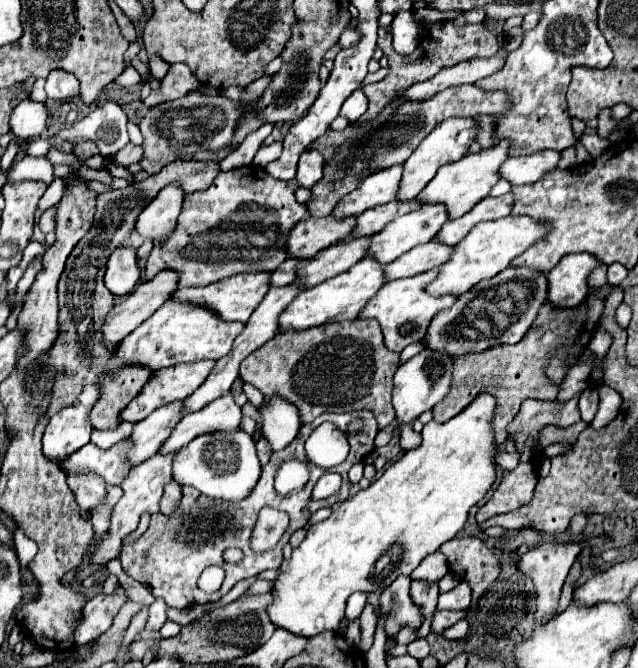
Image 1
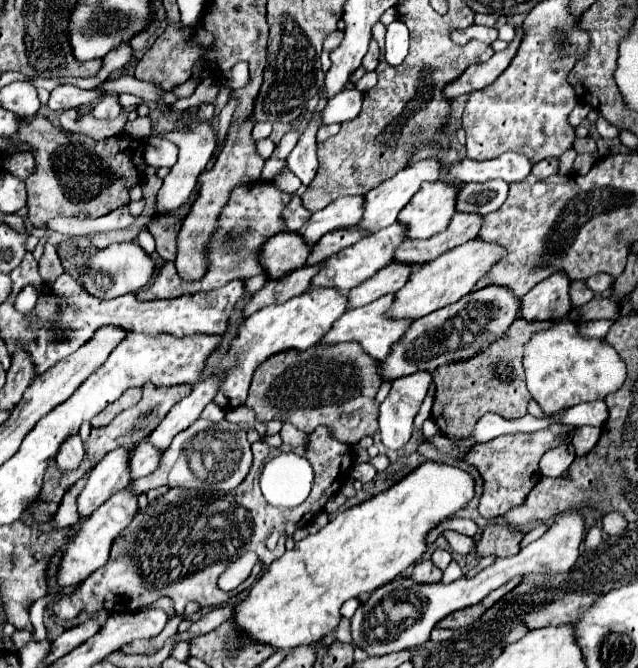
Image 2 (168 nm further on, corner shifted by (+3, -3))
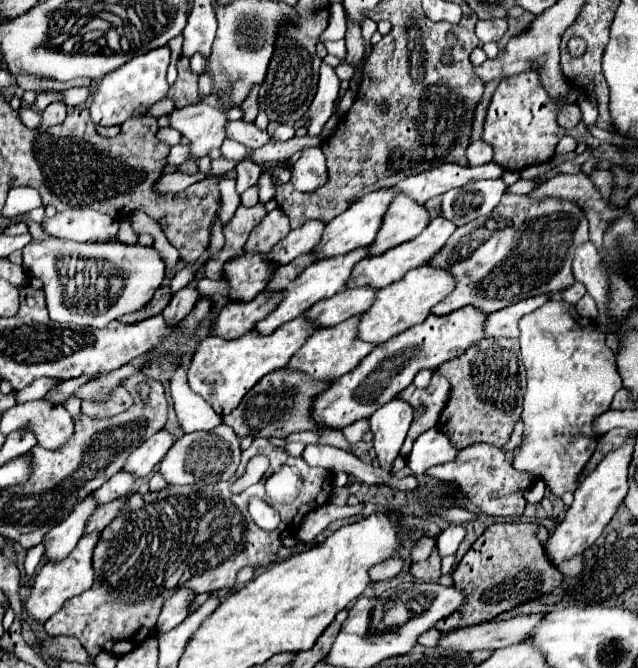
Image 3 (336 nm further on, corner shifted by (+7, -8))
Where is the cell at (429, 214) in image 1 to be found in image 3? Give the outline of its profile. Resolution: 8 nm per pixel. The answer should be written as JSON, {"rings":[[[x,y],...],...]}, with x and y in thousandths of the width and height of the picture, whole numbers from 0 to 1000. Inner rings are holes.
{"rings":[[[566,370],[566,373],[550,376],[547,382],[525,382],[522,388],[494,391],[494,394],[484,397],[462,421],[456,421],[456,424],[447,430],[447,445],[444,445],[444,451],[434,457],[434,463],[431,463],[425,472],[418,472],[412,481],[406,481],[406,484],[400,487],[400,493],[403,493],[406,499],[412,499],[412,501],[422,501],[422,496],[431,496],[437,487],[456,481],[459,475],[466,475],[466,472],[472,472],[472,469],[478,469],[478,466],[484,466],[484,460],[491,460],[497,451],[516,448],[516,445],[522,445],[525,439],[538,436],[538,433],[544,430],[544,421],[547,421],[550,409],[553,409],[553,400],[560,397],[560,391],[572,388],[575,382],[578,382],[578,370]]]}

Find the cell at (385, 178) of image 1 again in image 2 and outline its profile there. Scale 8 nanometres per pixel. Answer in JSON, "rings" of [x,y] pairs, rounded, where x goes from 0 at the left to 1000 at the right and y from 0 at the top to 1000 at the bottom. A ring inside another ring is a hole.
{"rings":[[[566,293],[528,296],[513,311],[487,320],[478,341],[472,338],[472,344],[466,344],[466,350],[472,350],[481,365],[491,365],[506,350],[513,350],[519,344],[534,344],[534,341],[556,338],[566,326],[566,302],[569,302]]]}

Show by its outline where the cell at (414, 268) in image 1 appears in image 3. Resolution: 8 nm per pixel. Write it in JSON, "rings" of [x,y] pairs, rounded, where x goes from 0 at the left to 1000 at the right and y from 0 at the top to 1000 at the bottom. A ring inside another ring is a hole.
{"rings":[[[556,430],[531,436],[528,442],[494,454],[494,460],[487,460],[478,472],[484,472],[484,478],[497,490],[519,490],[553,472],[572,469],[585,457],[591,436],[594,433],[588,430]]]}

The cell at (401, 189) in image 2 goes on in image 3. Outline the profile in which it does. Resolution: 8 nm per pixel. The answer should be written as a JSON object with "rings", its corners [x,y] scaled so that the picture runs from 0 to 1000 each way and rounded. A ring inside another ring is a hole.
{"rings":[[[597,283],[597,286],[585,286],[585,289],[575,289],[569,292],[566,298],[560,298],[544,316],[538,316],[534,322],[528,322],[513,340],[509,340],[509,349],[503,355],[503,364],[491,373],[497,379],[500,388],[513,388],[513,385],[522,385],[522,382],[538,382],[538,379],[547,379],[553,373],[563,373],[563,370],[572,370],[572,367],[582,367],[591,355],[591,346],[597,343],[597,334],[600,334],[600,325],[603,325],[603,316],[610,313],[610,304],[616,304],[616,298],[625,292],[629,286],[616,286],[613,283]]]}

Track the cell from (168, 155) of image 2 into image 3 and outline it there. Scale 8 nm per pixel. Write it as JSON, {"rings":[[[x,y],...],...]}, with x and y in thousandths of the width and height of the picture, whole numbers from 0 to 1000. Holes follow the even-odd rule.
{"rings":[[[274,217],[274,220],[268,220],[268,226],[265,226],[265,232],[262,232],[262,247],[265,250],[277,250],[277,247],[284,247],[290,238],[293,238],[293,220],[287,220],[287,217]]]}

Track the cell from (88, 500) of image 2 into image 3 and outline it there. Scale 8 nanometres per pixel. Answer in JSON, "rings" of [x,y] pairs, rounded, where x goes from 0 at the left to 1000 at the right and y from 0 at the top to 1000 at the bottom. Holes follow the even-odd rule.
{"rings":[[[136,741],[136,747],[127,750],[105,777],[99,777],[71,801],[67,810],[74,816],[74,840],[96,840],[108,831],[108,825],[118,822],[121,810],[133,798],[133,783],[139,780],[139,771],[146,771],[149,762],[152,750],[146,747],[146,741]]]}

